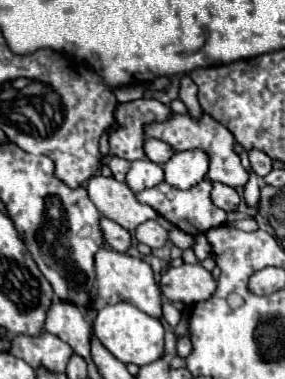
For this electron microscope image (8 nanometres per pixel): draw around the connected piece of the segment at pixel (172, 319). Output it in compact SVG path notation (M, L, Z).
M165 302L165 304L163 304L163 318L165 318L171 326L177 326L179 320L181 320L181 312L179 312L171 302Z

